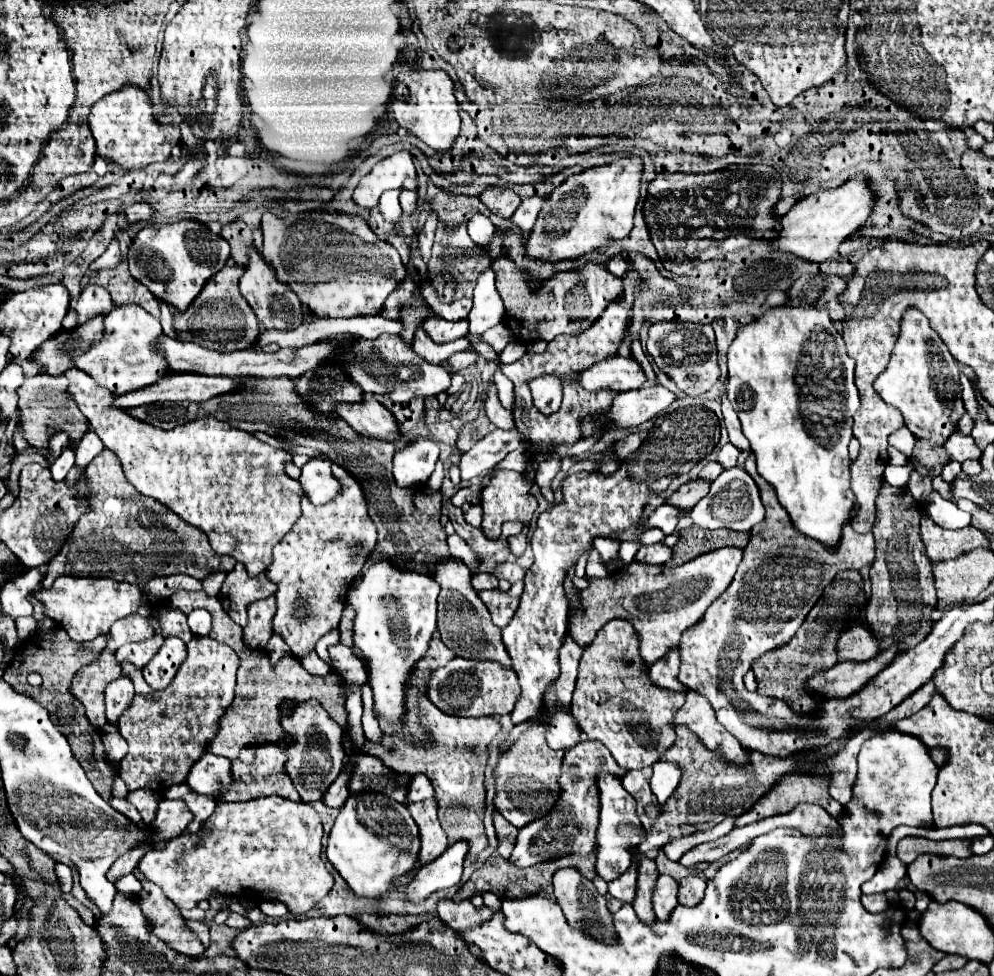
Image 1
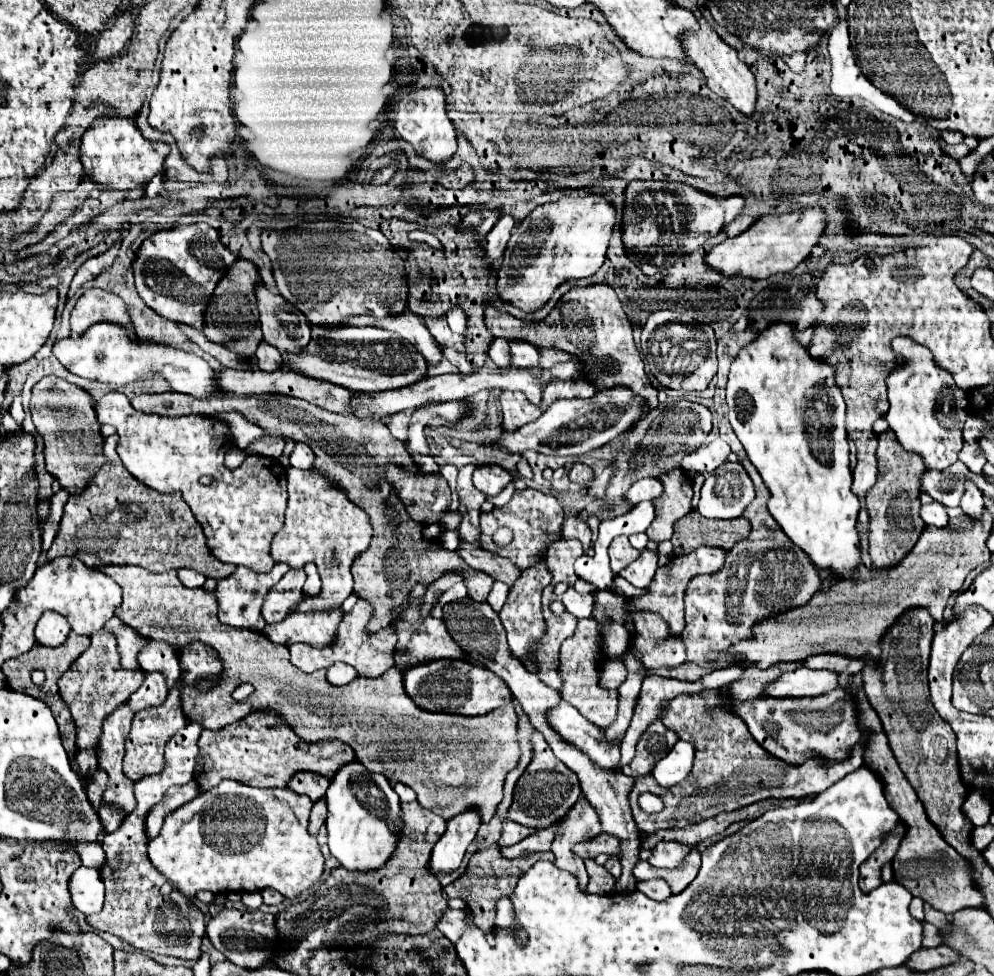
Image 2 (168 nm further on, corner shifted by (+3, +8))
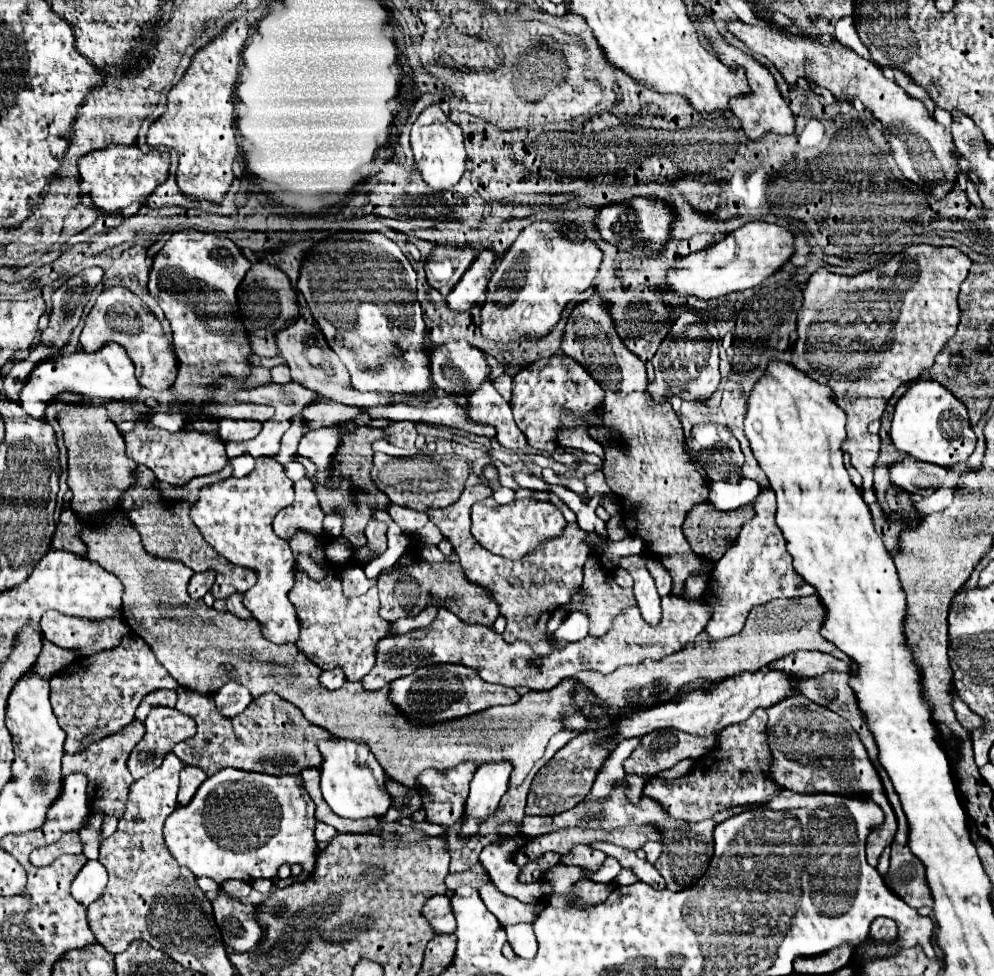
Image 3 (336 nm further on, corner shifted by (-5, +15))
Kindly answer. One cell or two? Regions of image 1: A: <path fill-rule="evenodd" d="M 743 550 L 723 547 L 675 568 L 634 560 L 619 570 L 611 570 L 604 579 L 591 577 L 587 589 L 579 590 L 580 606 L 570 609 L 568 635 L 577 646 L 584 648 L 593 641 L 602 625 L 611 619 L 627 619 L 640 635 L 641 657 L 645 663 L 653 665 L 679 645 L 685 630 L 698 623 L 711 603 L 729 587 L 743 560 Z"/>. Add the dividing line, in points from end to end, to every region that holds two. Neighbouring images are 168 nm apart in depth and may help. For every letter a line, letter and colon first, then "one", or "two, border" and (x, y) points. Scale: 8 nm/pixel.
A: one

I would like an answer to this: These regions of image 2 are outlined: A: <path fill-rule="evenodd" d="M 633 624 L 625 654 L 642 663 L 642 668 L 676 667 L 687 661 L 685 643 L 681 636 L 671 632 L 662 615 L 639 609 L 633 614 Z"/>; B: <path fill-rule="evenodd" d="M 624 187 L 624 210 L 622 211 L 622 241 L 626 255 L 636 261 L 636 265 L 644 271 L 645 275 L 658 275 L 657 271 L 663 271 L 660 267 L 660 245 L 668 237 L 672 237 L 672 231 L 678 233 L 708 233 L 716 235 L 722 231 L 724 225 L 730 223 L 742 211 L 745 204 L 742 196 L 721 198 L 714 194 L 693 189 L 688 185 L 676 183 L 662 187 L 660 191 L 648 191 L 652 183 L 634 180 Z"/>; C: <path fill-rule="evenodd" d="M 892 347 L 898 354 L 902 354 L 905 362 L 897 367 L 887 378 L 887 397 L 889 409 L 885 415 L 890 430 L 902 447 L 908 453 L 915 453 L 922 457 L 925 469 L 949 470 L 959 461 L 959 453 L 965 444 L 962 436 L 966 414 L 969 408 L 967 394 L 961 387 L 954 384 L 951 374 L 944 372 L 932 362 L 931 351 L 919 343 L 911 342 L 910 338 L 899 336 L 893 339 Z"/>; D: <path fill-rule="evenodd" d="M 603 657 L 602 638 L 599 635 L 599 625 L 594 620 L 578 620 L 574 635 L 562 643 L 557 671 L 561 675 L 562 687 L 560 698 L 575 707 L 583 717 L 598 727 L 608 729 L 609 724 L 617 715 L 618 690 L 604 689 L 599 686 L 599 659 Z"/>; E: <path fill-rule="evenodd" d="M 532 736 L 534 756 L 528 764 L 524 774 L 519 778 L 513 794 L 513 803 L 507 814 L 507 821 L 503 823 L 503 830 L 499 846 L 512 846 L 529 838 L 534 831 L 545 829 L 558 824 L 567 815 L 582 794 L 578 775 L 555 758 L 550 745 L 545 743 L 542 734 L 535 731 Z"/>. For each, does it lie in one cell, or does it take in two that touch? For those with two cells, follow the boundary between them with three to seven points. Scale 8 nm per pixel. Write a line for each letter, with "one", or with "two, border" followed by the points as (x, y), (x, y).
A: one
B: one
C: one
D: one
E: two, border (507, 820), (510, 819), (530, 826), (534, 830)

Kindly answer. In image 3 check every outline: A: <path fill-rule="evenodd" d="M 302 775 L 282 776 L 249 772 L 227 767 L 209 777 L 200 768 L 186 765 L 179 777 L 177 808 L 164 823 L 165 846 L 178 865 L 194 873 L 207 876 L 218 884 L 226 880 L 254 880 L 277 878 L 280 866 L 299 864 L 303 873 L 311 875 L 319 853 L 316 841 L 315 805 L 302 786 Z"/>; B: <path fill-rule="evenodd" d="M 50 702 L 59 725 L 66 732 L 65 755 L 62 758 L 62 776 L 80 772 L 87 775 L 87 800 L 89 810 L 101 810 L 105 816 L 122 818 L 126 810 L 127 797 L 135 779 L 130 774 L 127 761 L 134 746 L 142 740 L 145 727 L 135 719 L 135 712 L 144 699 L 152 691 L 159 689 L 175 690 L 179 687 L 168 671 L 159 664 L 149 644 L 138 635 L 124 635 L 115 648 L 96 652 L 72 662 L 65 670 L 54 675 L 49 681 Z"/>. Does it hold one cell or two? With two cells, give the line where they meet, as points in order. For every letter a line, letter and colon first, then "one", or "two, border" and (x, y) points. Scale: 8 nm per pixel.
A: two, border (208, 776), (197, 788), (192, 798), (184, 805), (177, 807)
B: two, border (135, 719), (113, 734), (97, 739), (84, 750), (73, 754), (65, 754)

